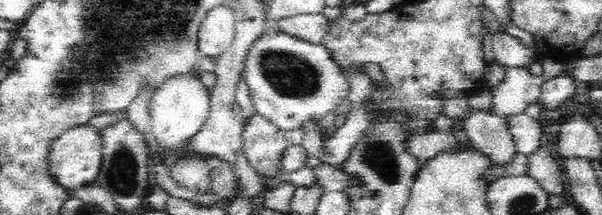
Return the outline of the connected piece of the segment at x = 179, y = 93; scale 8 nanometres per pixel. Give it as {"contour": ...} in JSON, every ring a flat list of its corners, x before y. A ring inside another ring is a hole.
{"contour":[[197,72,183,73,183,75,173,75,165,79,161,85,154,88,149,103,150,113,150,134,157,140,157,148,167,153,171,150,183,148,206,123,210,115,210,91,203,85]]}

